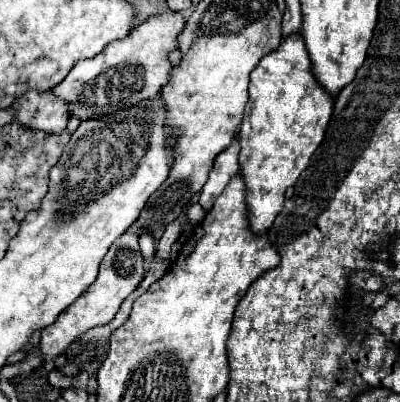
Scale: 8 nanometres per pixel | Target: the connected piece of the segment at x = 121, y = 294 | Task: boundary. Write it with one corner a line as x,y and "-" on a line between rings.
127,231
123,233
107,251
107,255
103,257
103,263
99,267
99,275
97,279
87,287
87,291
73,303
69,305
69,309
65,309
61,315
59,315
59,321
55,321
51,327
43,329
41,331
41,341
39,341
39,347
41,347
41,353
43,353
43,359
45,360
42,369
37,370
36,373
41,377
47,376
55,367
55,359
59,355
65,353
65,349
85,331
93,329
93,327
101,327
101,325
107,325
115,313
119,311
121,303
127,299
127,295
131,295
135,291
135,287
141,283
143,279
143,267
145,261
141,257
141,251
139,251
139,243
137,243
137,235

